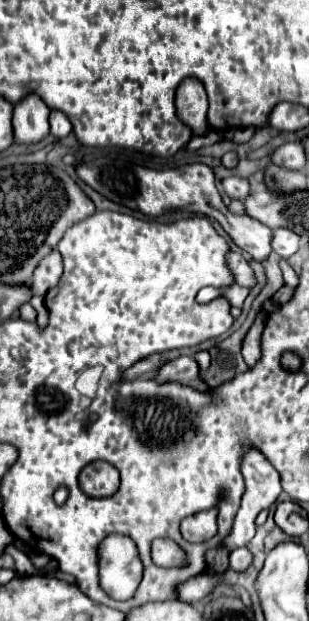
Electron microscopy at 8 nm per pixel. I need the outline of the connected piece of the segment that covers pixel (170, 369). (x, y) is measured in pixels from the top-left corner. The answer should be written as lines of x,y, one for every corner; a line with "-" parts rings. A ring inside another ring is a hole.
177,357
165,363
157,377
157,381
179,381
183,385
193,385
199,391
209,391
205,383
199,383
199,365
193,357

